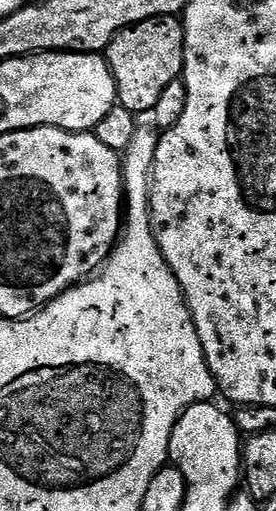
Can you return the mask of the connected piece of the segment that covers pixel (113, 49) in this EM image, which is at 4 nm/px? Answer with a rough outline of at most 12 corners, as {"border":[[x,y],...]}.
{"border":[[179,16],[121,30],[106,48],[118,103],[154,113],[183,75]]}

